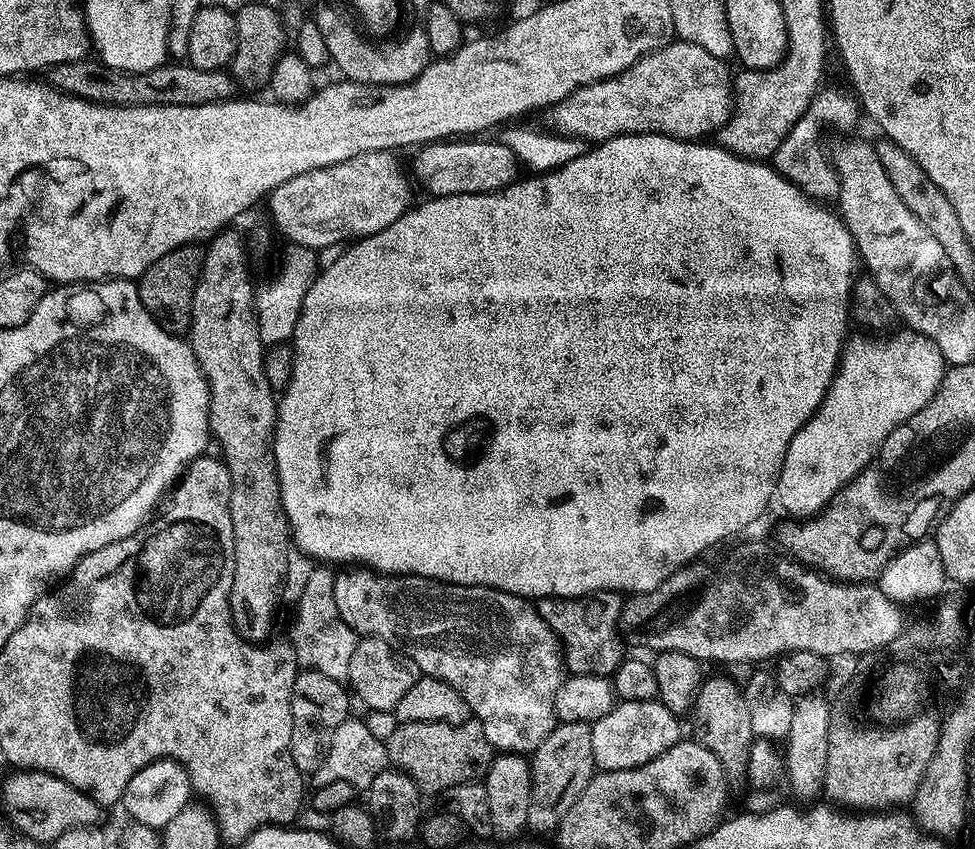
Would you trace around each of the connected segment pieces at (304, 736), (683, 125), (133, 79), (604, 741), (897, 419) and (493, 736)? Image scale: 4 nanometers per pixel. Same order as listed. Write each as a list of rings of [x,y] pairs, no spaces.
[[[307,670],[296,673],[290,702],[290,754],[294,758],[294,766],[298,766],[300,772],[311,774],[318,770],[318,766],[322,766],[330,750],[330,742],[334,739],[334,730],[338,730],[338,726],[342,726],[342,722],[349,719],[348,696],[350,700],[349,689],[341,681],[326,678],[326,674]]]
[[[677,39],[675,42],[659,48],[649,56],[643,56],[634,66],[622,74],[612,76],[609,80],[599,80],[587,84],[572,92],[560,101],[560,124],[565,133],[578,136],[581,140],[599,142],[615,136],[633,136],[657,132],[663,136],[673,136],[679,140],[699,141],[711,134],[719,133],[733,116],[734,109],[734,76],[728,73],[727,63],[714,58],[701,46]]]
[[[96,58],[56,64],[47,69],[47,83],[57,92],[89,100],[91,104],[109,104],[115,108],[130,106],[198,106],[237,95],[238,85],[227,71],[211,72],[193,68],[187,62],[165,62],[145,72],[118,72]]]
[[[659,699],[646,702],[617,703],[602,718],[592,724],[592,745],[594,762],[602,772],[637,768],[670,750],[670,746],[679,744],[682,739],[677,713],[661,704]]]
[[[904,330],[901,336],[892,336],[889,340],[849,339],[824,401],[806,422],[806,426],[794,436],[786,450],[786,458],[776,483],[775,499],[778,504],[780,500],[781,506],[792,518],[812,518],[823,512],[859,472],[863,472],[877,459],[890,433],[918,414],[918,410],[922,410],[926,402],[934,398],[945,371],[946,361],[938,346],[934,346],[932,340],[921,336],[919,332]]]
[[[348,566],[345,572],[337,571],[334,576],[334,599],[342,621],[351,625],[361,637],[376,636],[382,642],[386,642],[392,648],[399,648],[419,666],[425,676],[433,676],[458,690],[462,698],[466,698],[466,706],[470,706],[472,715],[486,730],[486,738],[491,742],[493,749],[501,753],[514,752],[517,754],[531,754],[536,747],[552,733],[558,721],[552,710],[552,698],[562,683],[562,675],[565,671],[562,659],[562,649],[559,640],[546,626],[546,622],[536,613],[535,603],[529,602],[522,596],[515,596],[509,592],[503,592],[497,588],[483,588],[482,586],[462,586],[461,584],[444,584],[441,580],[431,580],[421,576],[390,576],[382,572],[375,572],[373,568],[363,566]]]

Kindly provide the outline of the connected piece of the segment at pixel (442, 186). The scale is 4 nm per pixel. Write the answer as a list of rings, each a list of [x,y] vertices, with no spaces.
[[[452,138],[447,142],[433,142],[423,145],[415,153],[412,160],[412,172],[416,180],[428,191],[429,197],[453,196],[454,194],[486,194],[487,192],[499,192],[507,188],[509,184],[517,179],[518,161],[503,142],[499,139],[484,140],[488,138]]]

